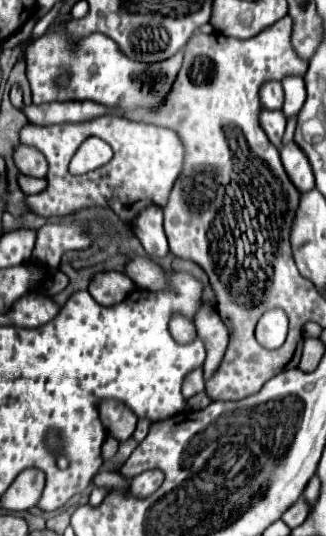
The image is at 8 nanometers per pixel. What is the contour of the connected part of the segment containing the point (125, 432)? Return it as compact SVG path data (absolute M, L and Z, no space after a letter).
M106 401L100 405L100 419L106 427L106 432L118 441L126 441L132 437L138 419L132 411L126 409L126 405L116 401Z

